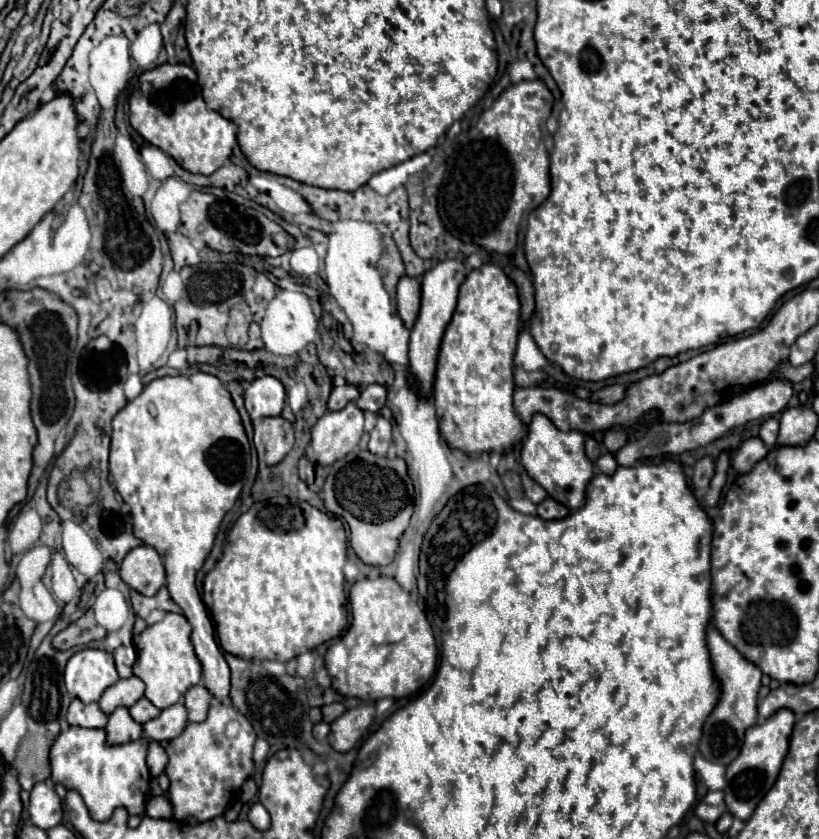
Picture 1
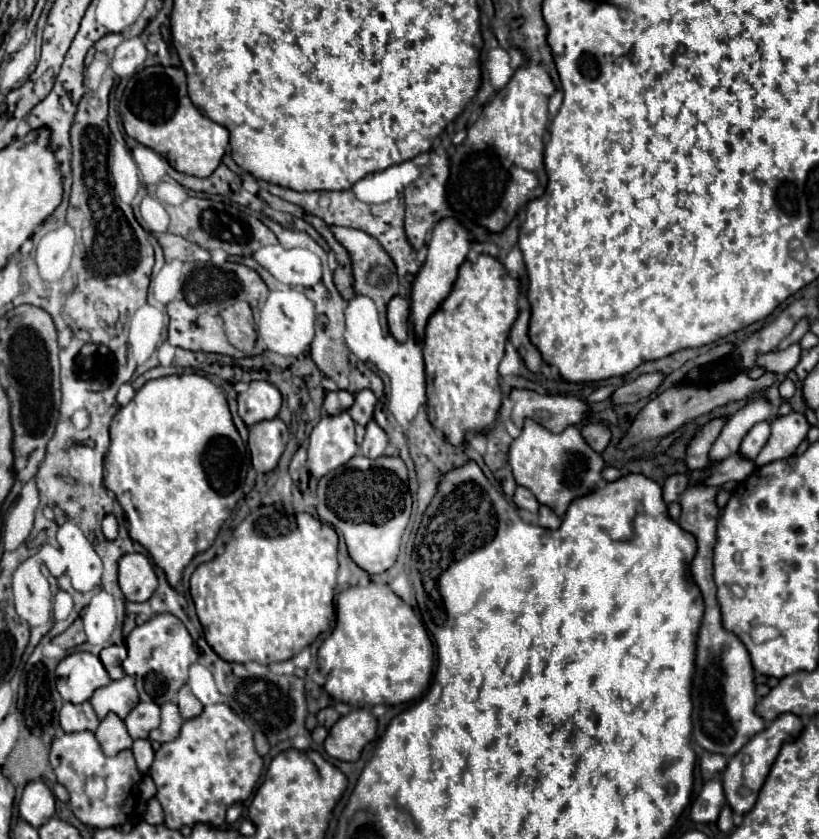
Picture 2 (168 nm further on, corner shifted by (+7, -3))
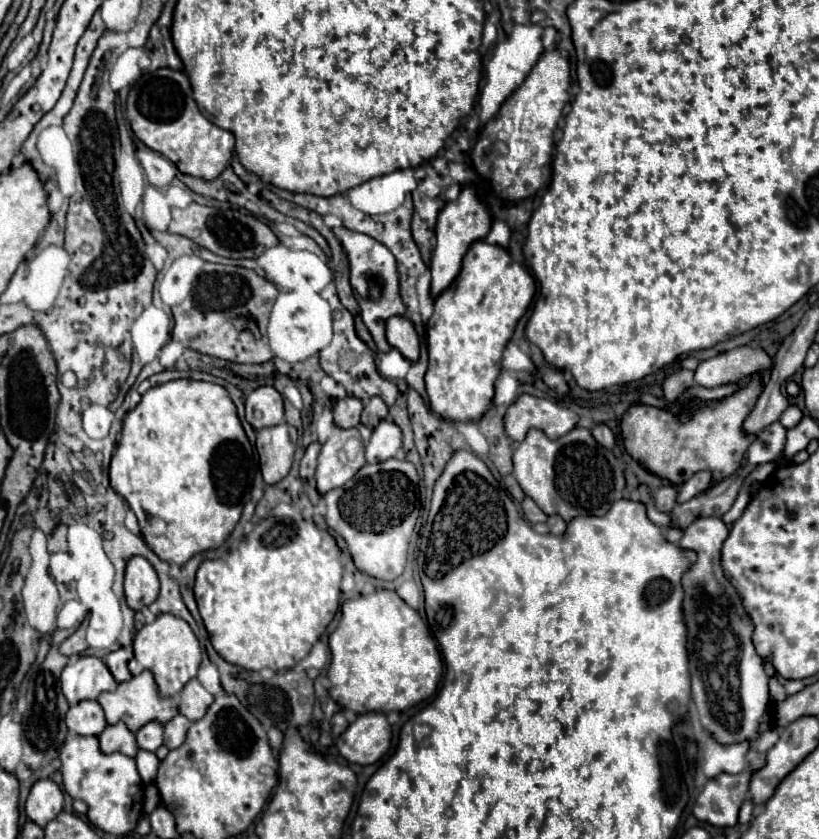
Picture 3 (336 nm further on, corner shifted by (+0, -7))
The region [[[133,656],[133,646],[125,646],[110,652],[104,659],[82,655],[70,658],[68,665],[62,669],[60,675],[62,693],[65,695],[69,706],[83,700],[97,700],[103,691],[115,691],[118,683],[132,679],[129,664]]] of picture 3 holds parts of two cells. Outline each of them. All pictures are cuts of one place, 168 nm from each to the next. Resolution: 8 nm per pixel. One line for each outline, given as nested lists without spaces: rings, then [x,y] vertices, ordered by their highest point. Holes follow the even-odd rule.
[[[125,646],[119,647],[119,649],[110,652],[106,657],[104,657],[104,663],[109,668],[109,671],[112,671],[113,677],[117,680],[117,683],[132,679],[129,664],[133,656],[133,646]]]
[[[78,656],[70,658],[68,665],[62,669],[60,675],[61,689],[69,706],[80,703],[83,700],[97,700],[103,691],[115,691],[117,680],[109,671],[103,659],[91,656]]]

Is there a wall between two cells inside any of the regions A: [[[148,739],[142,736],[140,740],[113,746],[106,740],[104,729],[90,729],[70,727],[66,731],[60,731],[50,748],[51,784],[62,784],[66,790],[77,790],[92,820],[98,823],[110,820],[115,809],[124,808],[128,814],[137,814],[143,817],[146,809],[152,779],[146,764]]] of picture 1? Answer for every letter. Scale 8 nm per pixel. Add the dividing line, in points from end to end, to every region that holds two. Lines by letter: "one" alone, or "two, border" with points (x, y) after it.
A: one

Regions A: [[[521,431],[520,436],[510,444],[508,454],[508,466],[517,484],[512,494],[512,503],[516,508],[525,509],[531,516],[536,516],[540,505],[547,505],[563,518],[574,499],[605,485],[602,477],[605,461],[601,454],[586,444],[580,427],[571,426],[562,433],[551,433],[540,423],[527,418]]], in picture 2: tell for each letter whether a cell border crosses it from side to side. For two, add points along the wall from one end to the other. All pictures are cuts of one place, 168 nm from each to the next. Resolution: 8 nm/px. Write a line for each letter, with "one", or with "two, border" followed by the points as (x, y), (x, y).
A: two, border (517, 486), (525, 486), (541, 503)

